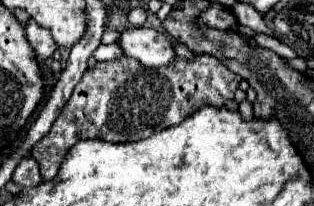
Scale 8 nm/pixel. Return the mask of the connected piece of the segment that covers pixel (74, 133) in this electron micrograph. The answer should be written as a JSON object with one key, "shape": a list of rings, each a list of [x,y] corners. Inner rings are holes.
{"shape":[[[196,54],[192,60],[176,58],[168,66],[156,70],[144,68],[134,58],[126,56],[110,62],[98,62],[82,76],[52,130],[32,148],[32,156],[40,164],[42,180],[52,180],[58,174],[64,154],[80,140],[80,134],[106,142],[148,138],[154,132],[184,122],[206,104],[222,108],[226,100],[234,98],[240,80],[242,78],[238,74],[232,74],[232,70],[210,54]]]}

